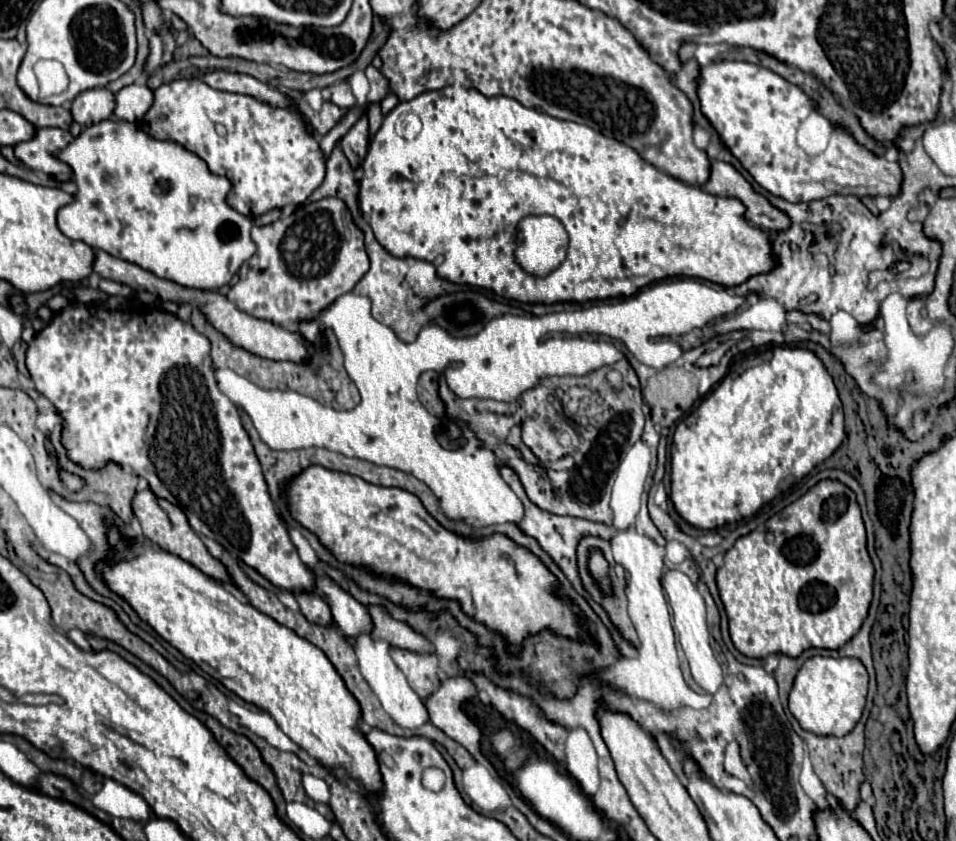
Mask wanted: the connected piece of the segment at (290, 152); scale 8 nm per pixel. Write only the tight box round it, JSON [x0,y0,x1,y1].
[141,78,327,218]

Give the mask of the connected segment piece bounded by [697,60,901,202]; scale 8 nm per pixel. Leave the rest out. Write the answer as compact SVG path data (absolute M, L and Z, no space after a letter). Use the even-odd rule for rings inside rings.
M739 60L711 62L699 68L697 96L703 116L717 130L723 146L741 162L753 180L773 196L787 202L811 202L833 194L891 198L901 186L897 160L891 162L873 154L841 124L835 126L829 148L809 158L809 154L797 146L797 128L811 110L817 112L817 102L769 68Z

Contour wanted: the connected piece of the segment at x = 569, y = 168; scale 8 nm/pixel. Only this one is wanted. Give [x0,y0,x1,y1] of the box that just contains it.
[359,86,775,304]

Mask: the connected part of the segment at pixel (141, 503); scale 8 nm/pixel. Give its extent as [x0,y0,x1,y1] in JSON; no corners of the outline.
[133,490,231,584]

